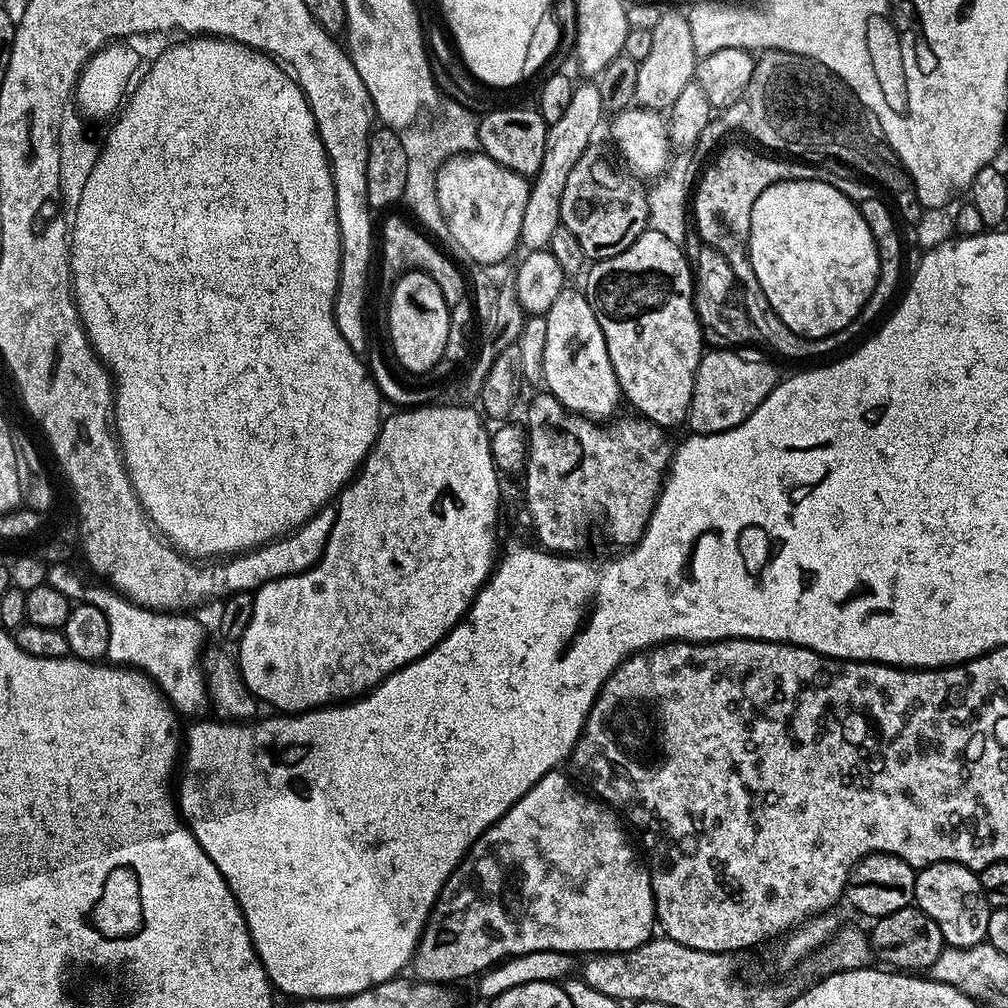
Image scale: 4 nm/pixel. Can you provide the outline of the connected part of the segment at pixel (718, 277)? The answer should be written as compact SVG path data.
M703 242L686 252L688 263L692 266L692 303L696 305L696 316L700 319L700 326L705 341L712 348L739 348L753 343L757 335L756 327L752 324L750 314L744 305L744 293L740 291L740 284L736 280L734 270L730 270L730 262Z

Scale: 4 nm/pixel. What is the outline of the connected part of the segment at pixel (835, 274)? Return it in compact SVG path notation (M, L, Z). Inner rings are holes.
M783 180L758 194L758 202L754 202L754 210L750 210L750 238L748 239L748 261L754 270L754 278L758 278L758 286L762 286L762 294L766 294L766 302L778 314L778 318L794 334L805 336L811 340L820 340L823 336L836 336L843 328L848 328L857 319L861 319L870 294L876 289L876 281L880 278L880 263L874 238L870 234L870 226L866 226L866 218L862 218L858 204L840 193L834 186L824 181Z

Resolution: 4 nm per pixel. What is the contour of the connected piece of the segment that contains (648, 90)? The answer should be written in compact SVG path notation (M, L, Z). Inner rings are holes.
M665 11L652 28L650 54L638 63L638 90L635 103L645 110L663 113L678 102L678 94L693 83L696 74L696 51L690 42L690 26L683 15Z

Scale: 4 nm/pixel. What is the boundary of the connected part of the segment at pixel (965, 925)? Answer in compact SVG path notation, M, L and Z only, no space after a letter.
M934 862L919 869L916 874L915 907L921 908L927 916L938 922L942 930L945 945L953 948L969 948L975 944L985 943L988 935L988 913L990 911L986 898L982 894L979 875L973 869L954 862Z

